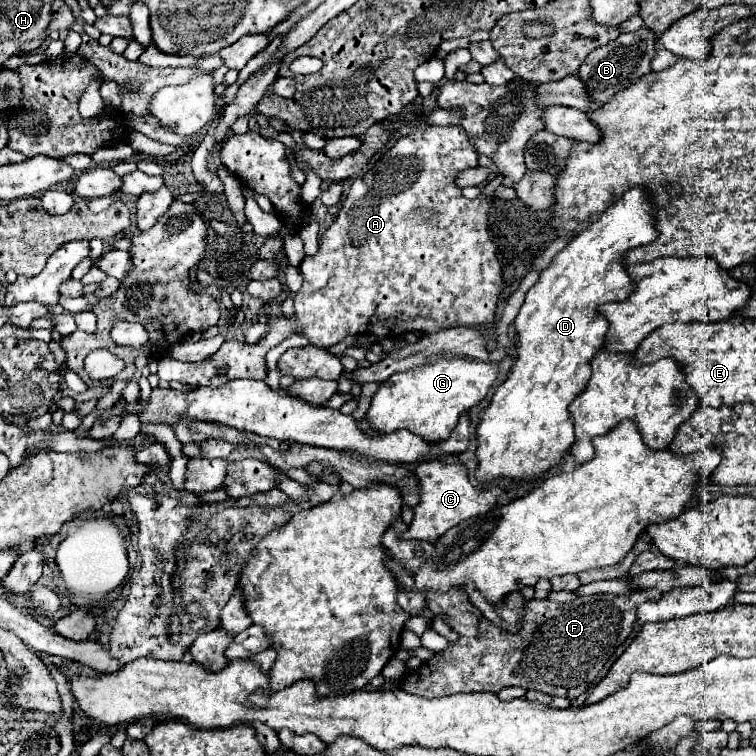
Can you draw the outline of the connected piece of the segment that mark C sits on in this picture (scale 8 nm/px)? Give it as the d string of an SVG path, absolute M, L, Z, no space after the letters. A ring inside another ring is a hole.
M423 461L417 465L415 475L421 483L421 501L413 509L415 517L409 529L403 533L403 539L423 539L423 541L437 541L447 529L455 527L457 523L481 515L495 507L497 499L503 495L501 487L479 489L473 487L467 477L467 467L463 463L441 463L441 461Z

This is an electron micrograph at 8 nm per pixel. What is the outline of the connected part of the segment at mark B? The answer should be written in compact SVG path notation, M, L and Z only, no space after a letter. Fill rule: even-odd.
M641 27L639 31L633 31L633 33L623 33L623 35L619 35L617 41L591 51L585 59L585 63L581 65L579 75L581 75L581 79L585 79L585 83L589 83L589 97L593 99L593 103L597 103L597 107L601 107L617 91L629 87L631 83L635 83L637 79L647 75L651 71L653 55L655 55L655 33L647 27Z

